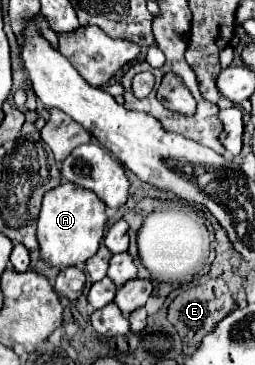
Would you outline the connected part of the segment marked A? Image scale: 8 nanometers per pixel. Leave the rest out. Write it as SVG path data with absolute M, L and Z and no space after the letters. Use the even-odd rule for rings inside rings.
M62 183L44 195L42 211L38 217L40 255L48 265L66 267L58 273L54 287L58 293L68 297L70 301L74 301L82 295L82 289L72 289L72 283L78 281L78 283L82 283L82 287L86 283L84 271L80 271L78 267L70 267L70 265L82 265L98 251L100 241L104 237L104 225L108 221L104 209L106 209L106 205L98 199L96 193L82 189L74 183Z

